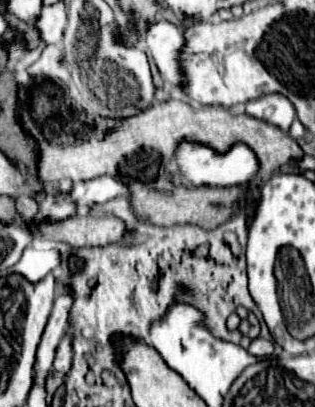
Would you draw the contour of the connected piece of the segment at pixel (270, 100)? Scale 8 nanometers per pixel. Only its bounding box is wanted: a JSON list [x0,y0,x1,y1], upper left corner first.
[245,94,295,132]

